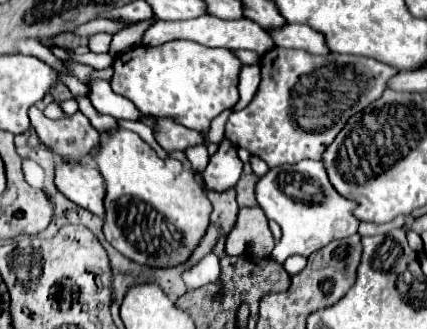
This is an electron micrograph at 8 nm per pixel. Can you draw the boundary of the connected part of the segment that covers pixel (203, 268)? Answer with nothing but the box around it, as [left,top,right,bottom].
[183,253,225,299]

